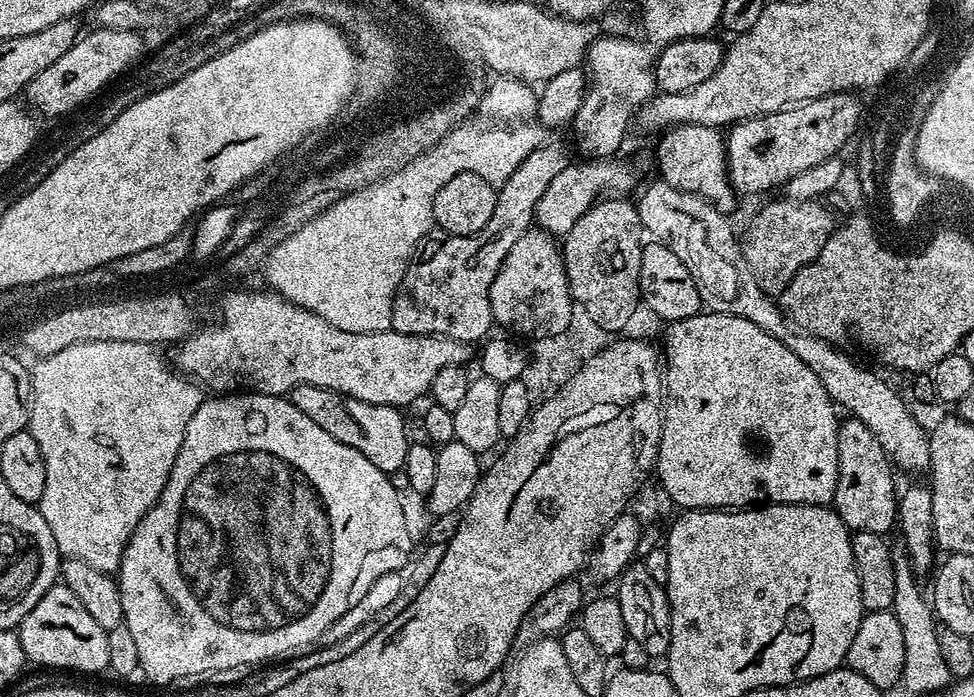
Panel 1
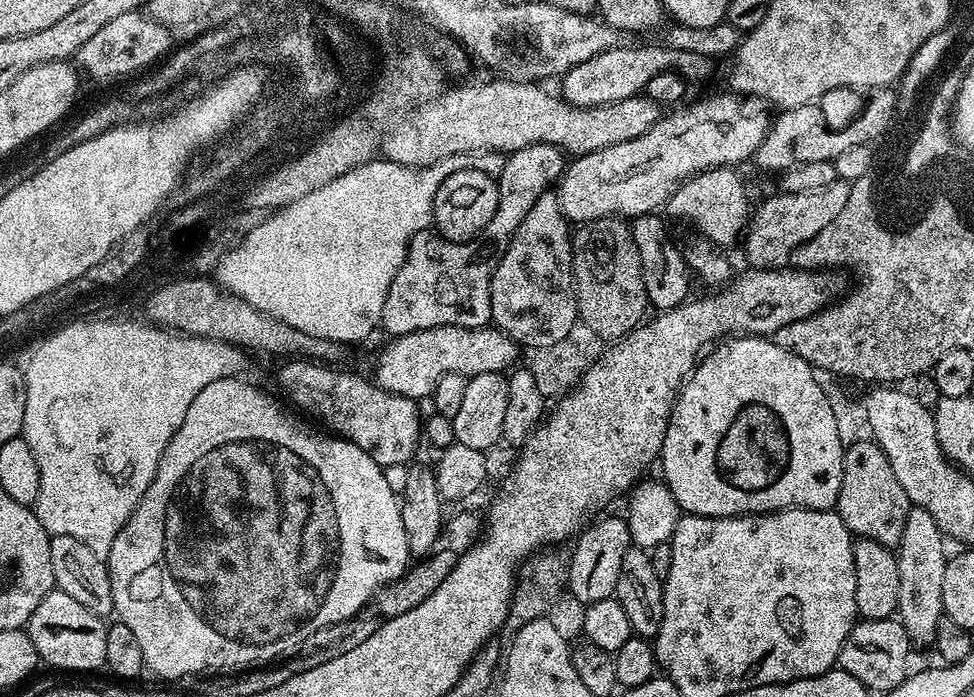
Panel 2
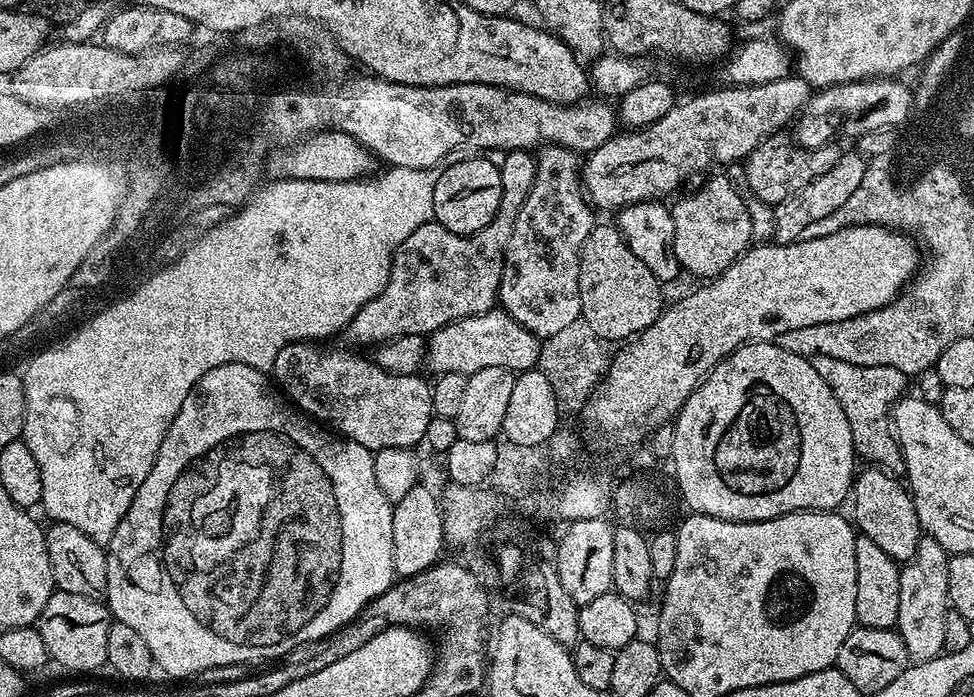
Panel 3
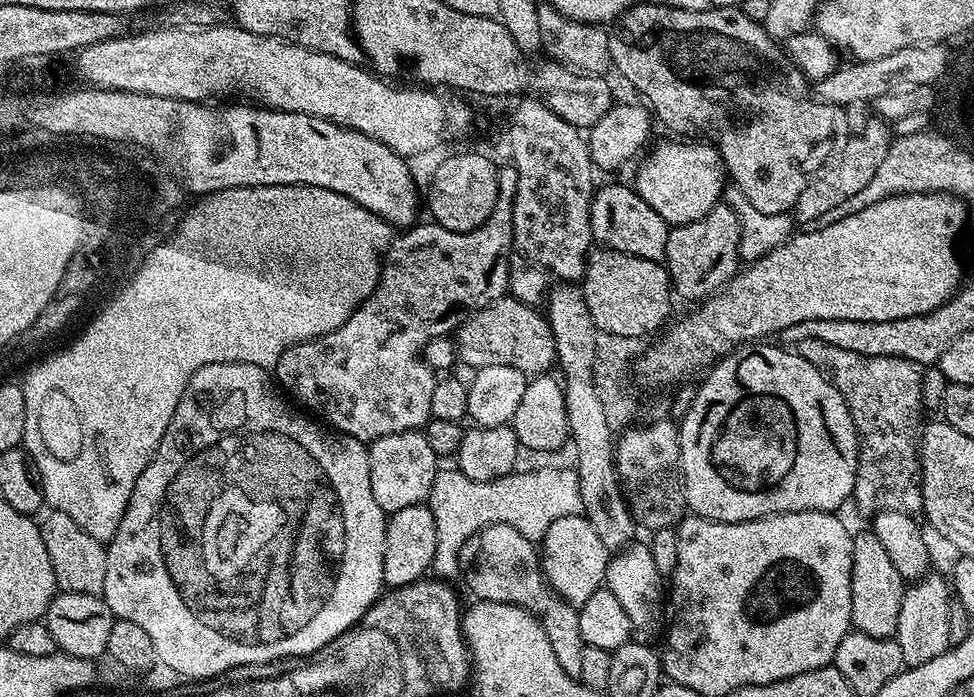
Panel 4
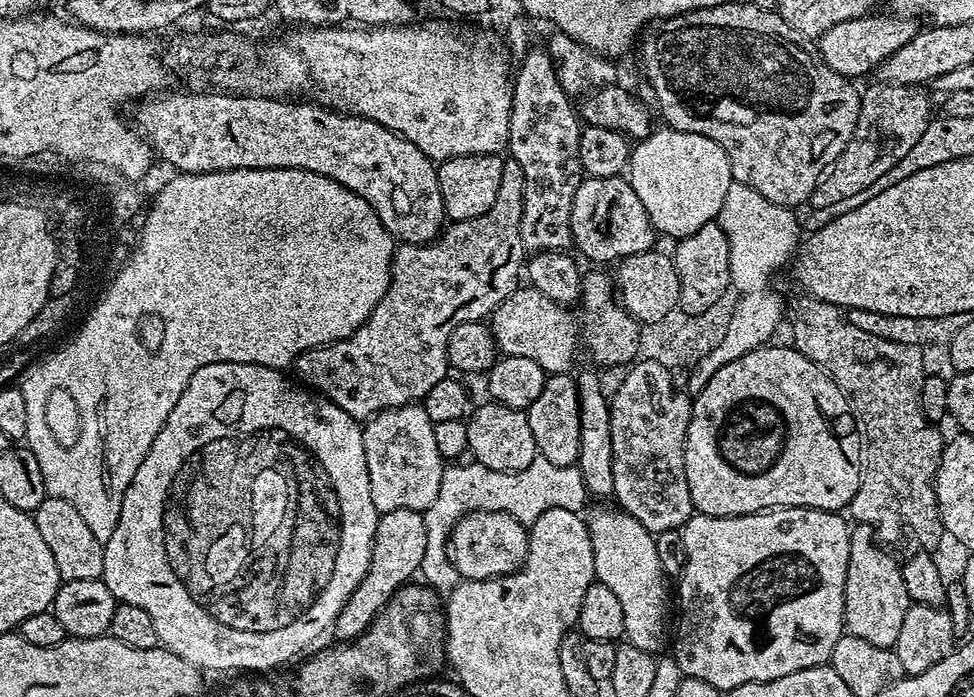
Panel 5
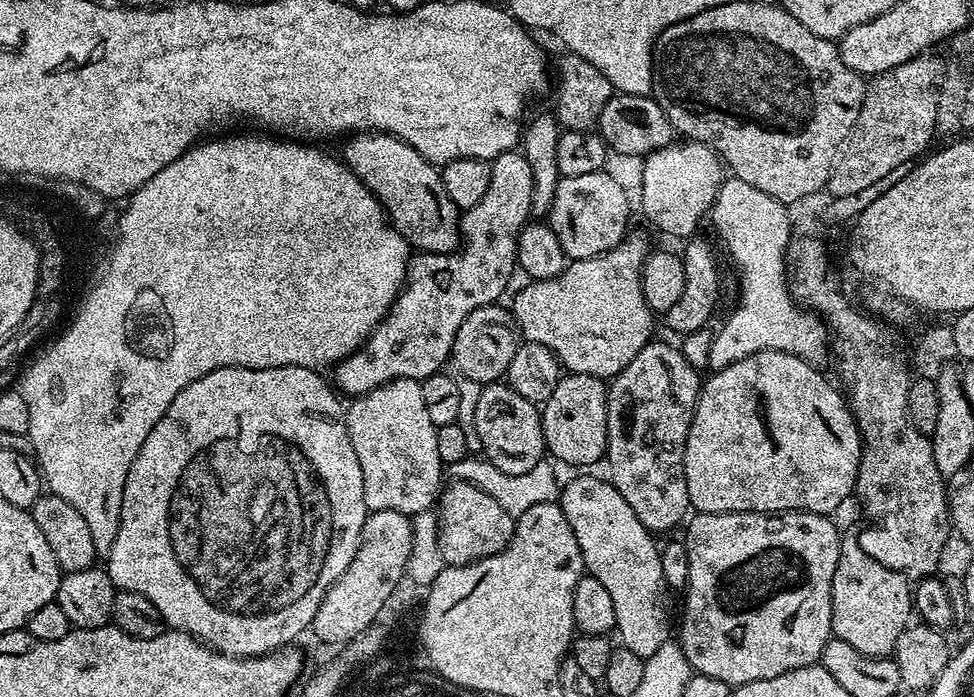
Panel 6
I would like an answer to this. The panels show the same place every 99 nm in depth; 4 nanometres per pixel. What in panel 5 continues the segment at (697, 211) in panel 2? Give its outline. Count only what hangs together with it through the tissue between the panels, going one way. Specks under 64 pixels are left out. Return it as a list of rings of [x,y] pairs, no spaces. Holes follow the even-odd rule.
[[[708,223],[696,230],[694,234],[677,239],[674,246],[676,252],[671,253],[671,258],[678,270],[680,287],[678,308],[688,315],[702,314],[725,293],[728,285],[732,283],[728,235],[720,229],[719,223]]]

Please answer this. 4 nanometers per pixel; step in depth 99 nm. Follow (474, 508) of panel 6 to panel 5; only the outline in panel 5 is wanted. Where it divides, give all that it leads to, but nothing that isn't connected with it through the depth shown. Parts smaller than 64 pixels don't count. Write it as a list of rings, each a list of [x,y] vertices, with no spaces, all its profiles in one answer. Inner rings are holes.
[[[498,510],[467,512],[453,527],[448,539],[448,557],[465,580],[509,576],[528,558],[528,528],[510,514]]]

